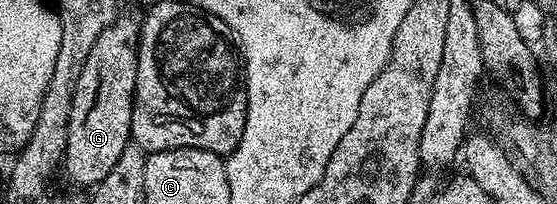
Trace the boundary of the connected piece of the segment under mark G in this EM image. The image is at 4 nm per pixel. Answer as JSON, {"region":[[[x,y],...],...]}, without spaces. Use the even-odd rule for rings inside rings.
{"region":[[[118,16],[107,29],[99,32],[99,40],[91,44],[87,64],[79,72],[75,96],[71,100],[71,120],[67,120],[67,148],[63,159],[63,174],[74,182],[74,187],[98,186],[119,164],[123,148],[131,145],[131,112],[137,79],[137,40],[141,24],[135,17]]]}

